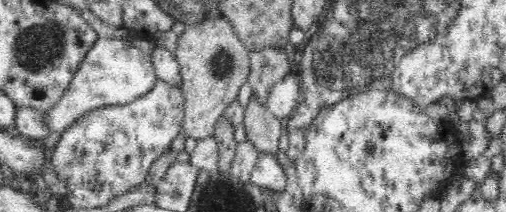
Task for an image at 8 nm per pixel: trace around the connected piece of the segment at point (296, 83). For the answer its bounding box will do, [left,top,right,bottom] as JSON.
[265,74,301,119]

